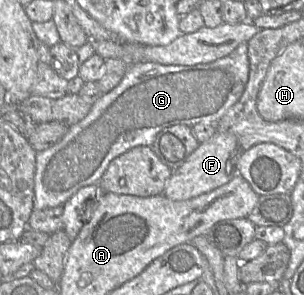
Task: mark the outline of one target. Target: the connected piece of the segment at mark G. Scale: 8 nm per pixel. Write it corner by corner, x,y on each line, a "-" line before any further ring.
242,42
230,54
210,63
186,66
142,62
130,65
120,83
102,95
81,121
70,126
55,145
36,153
34,209
64,205
82,187
97,184
113,159
136,146
151,147
157,134
167,127
178,124
191,127
199,123
216,124
240,99
248,77
247,42

